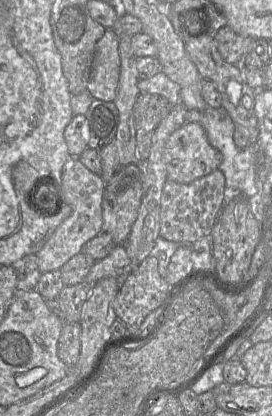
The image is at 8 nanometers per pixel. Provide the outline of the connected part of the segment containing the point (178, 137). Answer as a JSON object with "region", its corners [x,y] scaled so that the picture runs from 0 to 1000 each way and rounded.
{"region":[[[699,293],[618,332],[603,389],[618,430],[691,442],[805,406],[816,370],[768,344],[754,310]]]}

